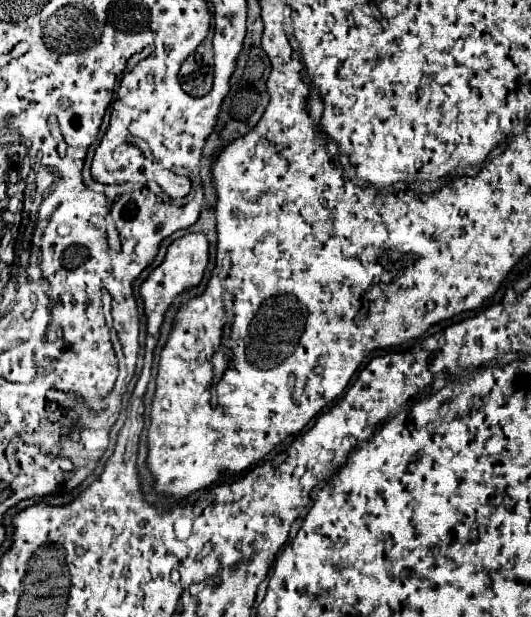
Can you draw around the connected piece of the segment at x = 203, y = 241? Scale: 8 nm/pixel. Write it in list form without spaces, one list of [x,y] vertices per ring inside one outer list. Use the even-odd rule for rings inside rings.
[[[191,232],[191,234],[185,234],[185,236],[177,238],[169,246],[163,264],[159,268],[155,268],[151,272],[151,276],[141,286],[141,296],[145,300],[145,314],[147,314],[147,324],[149,324],[149,336],[155,336],[155,338],[159,336],[165,312],[173,304],[173,300],[179,294],[183,294],[185,290],[201,284],[207,264],[209,264],[209,240],[207,240],[205,234]]]

